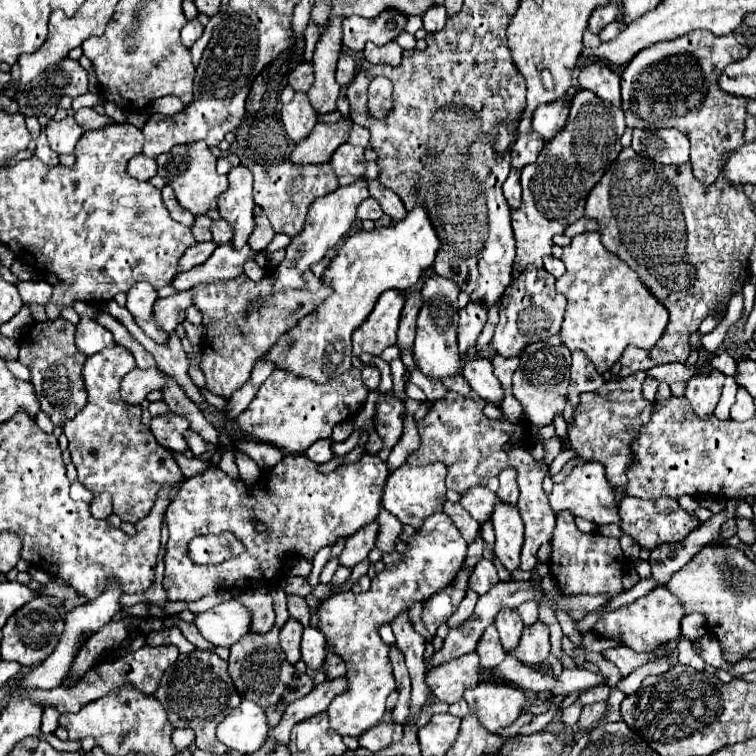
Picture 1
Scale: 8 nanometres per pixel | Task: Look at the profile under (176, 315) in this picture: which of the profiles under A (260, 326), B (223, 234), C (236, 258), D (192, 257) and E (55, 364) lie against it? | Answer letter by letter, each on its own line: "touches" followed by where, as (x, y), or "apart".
A: touches (194, 296)
B: apart
C: touches (183, 290)
D: apart
E: apart

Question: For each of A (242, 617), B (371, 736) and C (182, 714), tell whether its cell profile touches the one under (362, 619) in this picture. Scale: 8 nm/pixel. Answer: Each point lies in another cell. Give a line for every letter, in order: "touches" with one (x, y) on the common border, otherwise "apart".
A: apart
B: touches (371, 727)
C: apart

